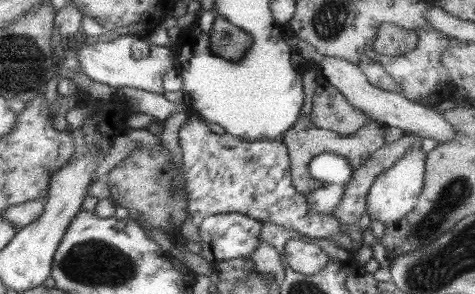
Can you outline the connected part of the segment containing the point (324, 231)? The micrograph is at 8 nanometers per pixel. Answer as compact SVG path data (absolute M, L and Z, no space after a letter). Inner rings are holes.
M188 100L186 106L188 117L179 127L177 138L182 154L180 172L184 180L186 213L195 226L209 215L237 213L261 223L275 224L294 235L325 238L338 245L344 243L347 251L355 250L355 242L339 231L339 221L332 214L312 211L305 196L295 188L290 178L290 157L281 140L247 142L227 133L217 135L192 112Z

